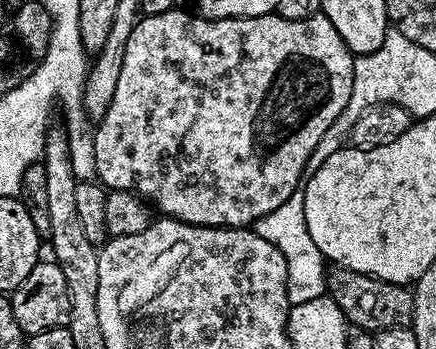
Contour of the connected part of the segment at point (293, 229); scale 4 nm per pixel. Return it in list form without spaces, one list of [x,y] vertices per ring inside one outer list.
[[[298,189],[278,205],[270,213],[257,219],[254,229],[258,237],[266,237],[282,257],[286,257],[286,273],[288,284],[286,285],[286,297],[291,306],[305,304],[315,298],[322,298],[326,295],[329,272],[324,271],[326,260],[323,253],[314,245],[314,237],[310,237],[310,229],[306,229],[306,213],[304,212],[304,192]]]

